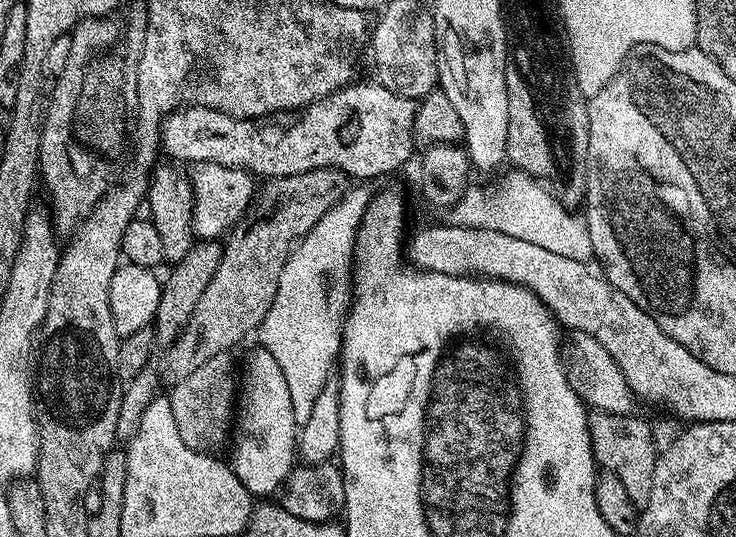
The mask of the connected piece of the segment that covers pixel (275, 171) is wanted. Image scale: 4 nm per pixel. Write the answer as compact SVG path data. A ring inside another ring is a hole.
M353 82L339 92L332 92L320 100L294 112L273 112L271 116L245 118L222 114L218 110L185 106L164 117L160 125L160 146L163 155L176 160L188 160L189 165L198 162L214 162L218 166L241 168L253 177L275 178L309 172L315 168L339 168L353 181L372 182L375 176L388 176L396 172L412 156L412 127L417 101L408 96L394 94L378 82L360 84Z

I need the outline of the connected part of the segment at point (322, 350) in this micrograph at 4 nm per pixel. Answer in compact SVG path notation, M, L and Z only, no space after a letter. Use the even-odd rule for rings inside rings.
M368 186L349 187L342 199L310 230L300 237L300 243L292 249L286 266L282 266L282 278L278 278L278 294L270 302L270 310L258 329L259 343L282 366L286 374L286 386L290 389L290 406L294 406L297 425L310 418L310 410L318 399L322 386L333 375L340 355L342 335L342 312L332 301L331 284L345 283L351 277L352 261L356 250L356 235L366 206L373 198L373 189Z

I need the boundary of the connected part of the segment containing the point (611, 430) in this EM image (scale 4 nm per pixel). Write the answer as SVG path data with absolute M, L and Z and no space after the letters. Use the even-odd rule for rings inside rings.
M596 410L589 415L588 429L597 465L603 471L618 474L622 486L626 486L630 494L630 502L634 502L637 509L641 509L646 506L646 502L650 502L650 485L654 479L658 447L652 441L651 426L634 417L626 414L616 416L613 412Z

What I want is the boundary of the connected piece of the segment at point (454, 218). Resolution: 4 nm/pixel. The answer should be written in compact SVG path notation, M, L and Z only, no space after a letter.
M508 170L501 178L496 193L469 186L460 201L447 209L446 220L449 224L463 228L498 230L502 234L510 234L510 238L522 238L522 242L531 242L534 246L551 250L553 254L562 254L562 258L585 262L593 259L588 222L583 215L565 206L533 176L519 170Z

